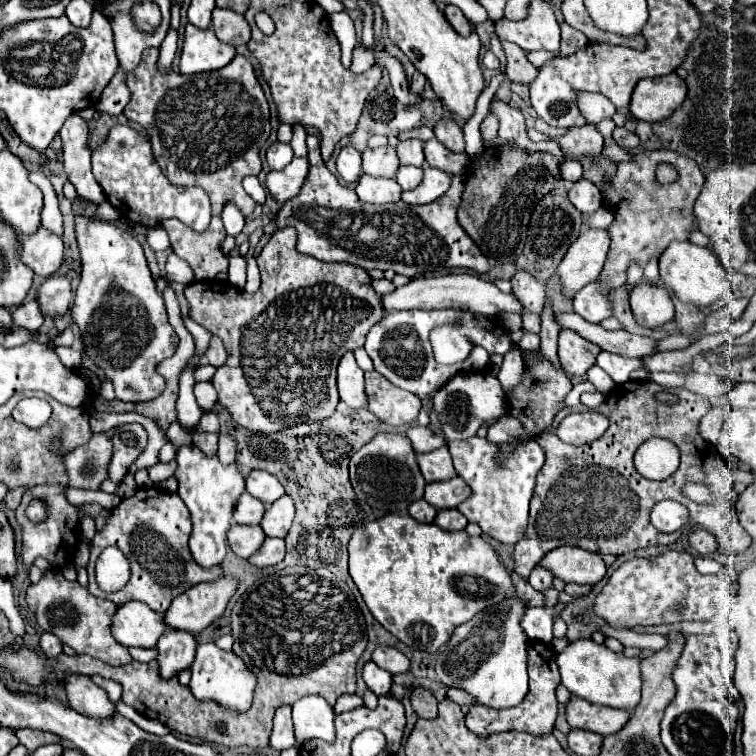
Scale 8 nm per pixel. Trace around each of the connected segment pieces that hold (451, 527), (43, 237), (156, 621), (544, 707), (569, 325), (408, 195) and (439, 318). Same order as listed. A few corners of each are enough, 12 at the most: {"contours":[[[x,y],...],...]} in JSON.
{"contours":[[[443,509],[435,525],[445,531],[461,531],[467,519],[457,509]],[[39,227],[19,235],[21,259],[39,277],[63,263],[63,241]],[[141,601],[121,605],[113,637],[155,647],[167,625]],[[529,645],[529,693],[509,709],[473,705],[477,737],[547,735],[557,717],[557,653]],[[553,313],[559,329],[571,329],[603,351],[649,357],[657,339],[605,331],[577,313]],[[425,165],[425,177],[413,191],[405,191],[407,205],[427,205],[451,187],[447,171]],[[457,309],[399,311],[367,333],[375,371],[427,401],[457,373],[481,373],[489,353],[439,365],[429,331]]]}

